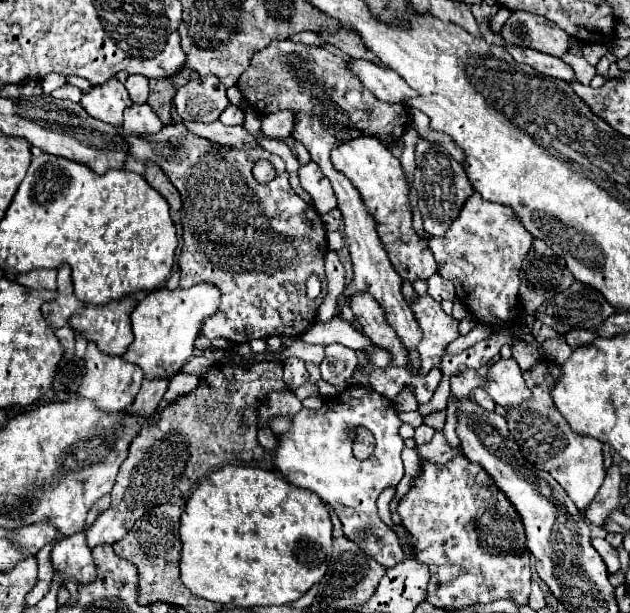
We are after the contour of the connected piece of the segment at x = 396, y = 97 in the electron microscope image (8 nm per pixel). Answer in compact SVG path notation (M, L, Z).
M350 59L348 65L360 77L364 87L384 103L404 105L406 99L416 97L416 91L412 91L410 85L392 69L382 69L370 61L360 59Z

